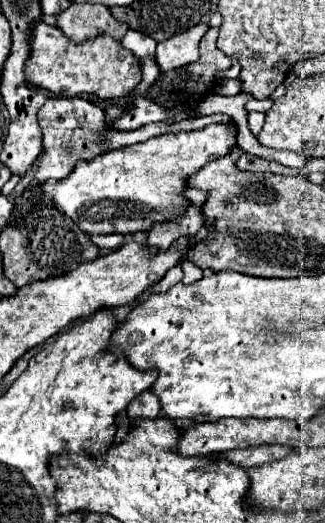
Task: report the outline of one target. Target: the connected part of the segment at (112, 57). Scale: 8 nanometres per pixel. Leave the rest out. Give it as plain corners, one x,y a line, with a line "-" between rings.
38,21
32,29
26,77
30,83
52,91
58,97
96,95
100,101
108,101
126,97
126,93
142,81
142,69
140,59
124,49
114,37
98,35
82,43
72,43
64,35
54,35
54,27

